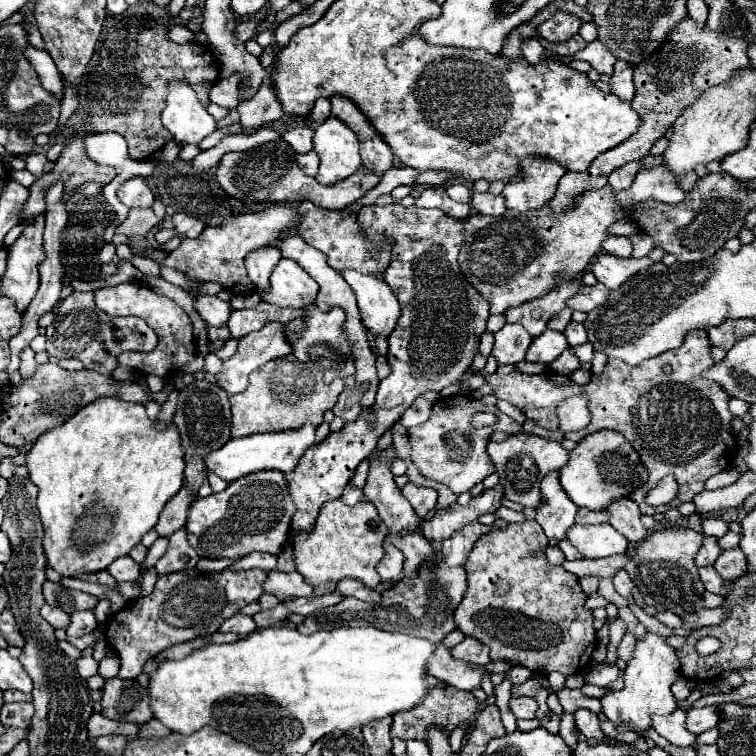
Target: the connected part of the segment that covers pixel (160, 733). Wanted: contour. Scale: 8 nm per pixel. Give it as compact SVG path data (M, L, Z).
M152 719L144 725L140 725L140 735L138 737L166 737L170 733L172 731L166 725L162 725L158 719Z

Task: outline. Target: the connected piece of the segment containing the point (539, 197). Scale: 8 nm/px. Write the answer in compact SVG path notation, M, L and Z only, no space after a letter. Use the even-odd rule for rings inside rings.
M528 155L520 161L520 173L504 187L506 207L528 211L554 197L560 177L566 173L558 161L544 155Z

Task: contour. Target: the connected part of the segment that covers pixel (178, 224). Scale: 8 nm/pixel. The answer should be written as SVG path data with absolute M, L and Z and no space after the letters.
M176 213L172 217L172 223L174 223L174 229L178 231L180 237L198 237L204 229L204 223L200 219L188 217L184 213Z

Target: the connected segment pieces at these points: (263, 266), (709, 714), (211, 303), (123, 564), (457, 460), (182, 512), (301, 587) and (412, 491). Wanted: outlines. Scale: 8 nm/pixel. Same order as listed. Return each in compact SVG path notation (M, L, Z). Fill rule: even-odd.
M262 247L258 251L252 251L252 255L246 257L248 277L256 285L256 293L262 295L270 287L268 277L272 275L272 269L280 259L282 259L282 253L276 247Z
M690 707L686 709L686 729L700 735L718 725L718 707Z
M202 295L194 307L210 327L224 327L232 313L230 303L222 301L218 295Z
M120 557L120 559L116 559L112 565L108 565L106 571L108 571L118 583L136 581L138 575L140 575L140 565L134 563L130 557Z
M468 395L446 397L446 399L440 399L438 403L434 403L430 419L426 423L408 429L408 441L412 447L410 457L424 477L444 483L456 495L460 495L464 491L470 491L476 483L484 481L484 477L488 477L492 473L492 461L486 453L486 445L488 445L488 437L494 431L520 433L522 425L512 421L508 415L504 415L496 405L484 405L482 401L468 397ZM482 411L494 413L498 421L494 425L476 429L472 425L472 417Z
M182 487L182 491L178 495L174 495L174 499L170 499L170 503L166 503L166 507L160 513L160 519L156 523L156 531L160 537L170 537L178 527L182 527L186 523L186 511L190 507L190 491L186 491L186 487Z
M268 571L268 579L264 583L266 593L274 593L280 601L288 597L314 597L314 587L304 583L304 577L298 571L282 573L282 571Z
M406 483L406 485L402 487L402 495L408 499L408 503L412 505L414 513L416 513L420 519L424 519L426 513L436 507L436 499L438 499L436 489L416 487L416 485L412 485L412 483Z

